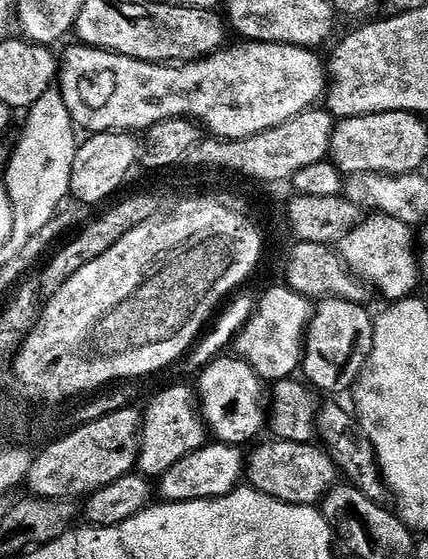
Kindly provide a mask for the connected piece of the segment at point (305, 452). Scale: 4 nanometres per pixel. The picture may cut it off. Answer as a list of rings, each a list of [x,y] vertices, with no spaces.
[[[274,438],[265,440],[256,443],[250,449],[252,452],[249,452],[246,457],[246,483],[255,491],[269,498],[277,498],[286,504],[306,508],[322,505],[323,500],[341,480],[339,467],[333,462],[327,449],[315,442],[306,444],[305,442],[285,442]]]

